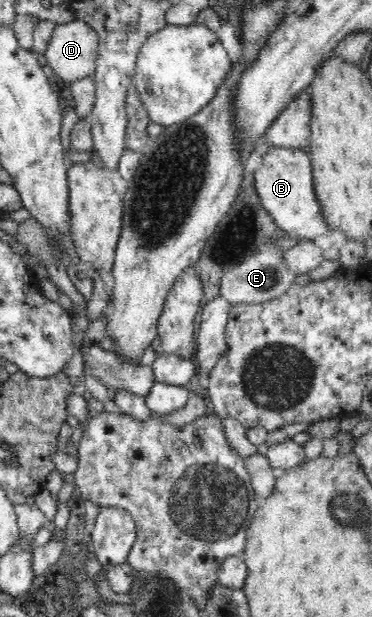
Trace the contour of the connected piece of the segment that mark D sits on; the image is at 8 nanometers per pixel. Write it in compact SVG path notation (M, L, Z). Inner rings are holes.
M75 19L55 27L44 52L50 65L65 83L93 76L99 56L98 33L87 22Z

